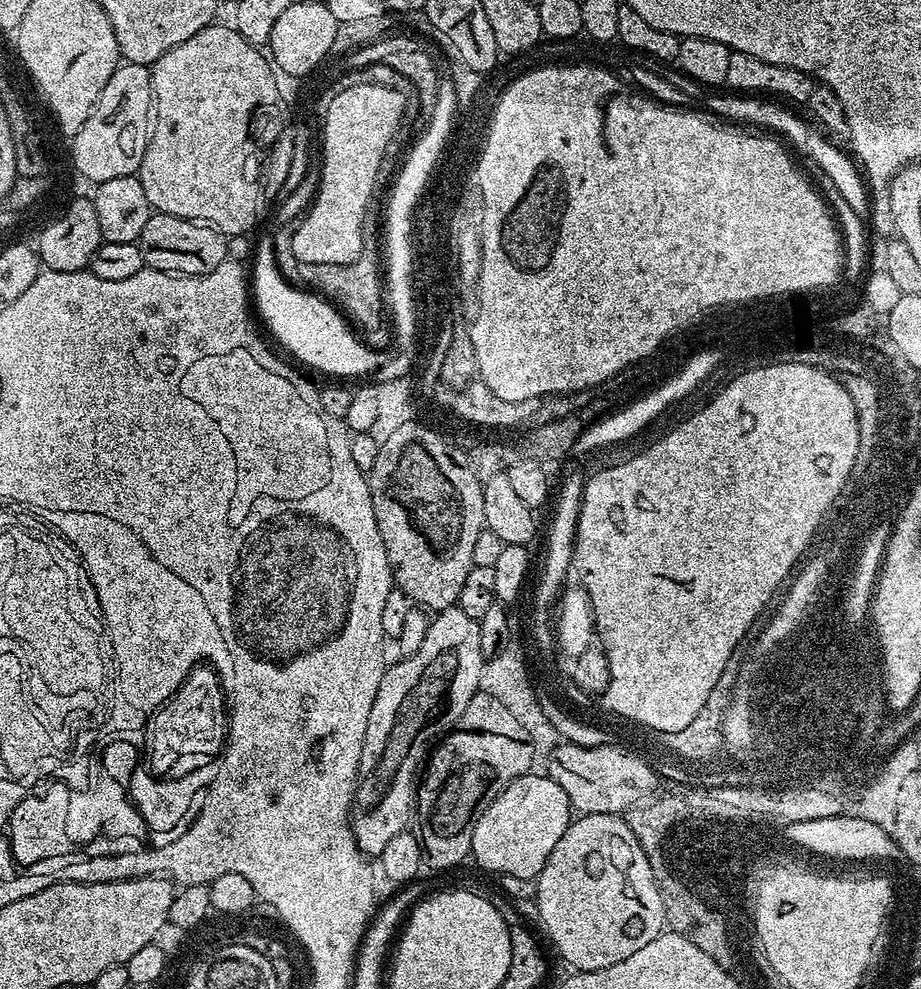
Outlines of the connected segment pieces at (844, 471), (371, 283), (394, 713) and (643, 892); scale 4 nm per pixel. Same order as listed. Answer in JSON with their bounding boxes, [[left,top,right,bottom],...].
[[576,363,856,728],[297,246,386,329],[350,606,486,858],[534,813,666,972]]

